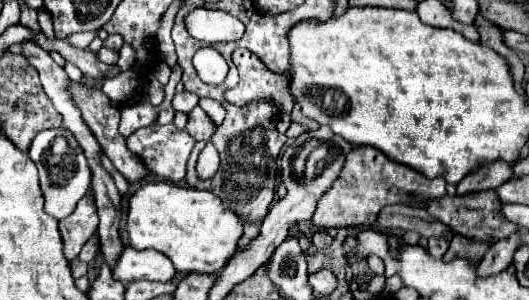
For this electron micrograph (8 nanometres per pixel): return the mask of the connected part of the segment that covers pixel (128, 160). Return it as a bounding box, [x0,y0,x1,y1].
[68,81,148,183]

